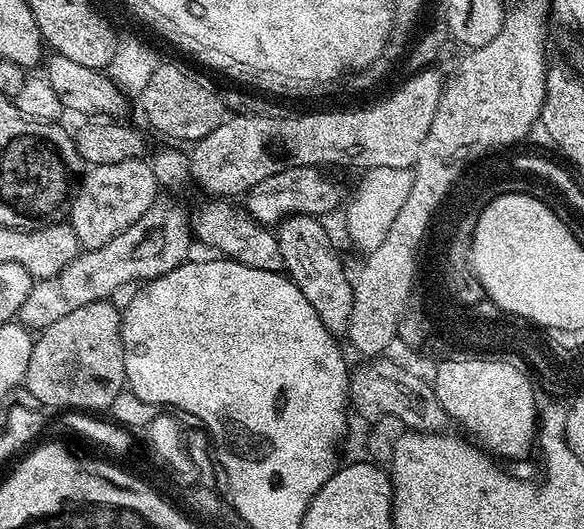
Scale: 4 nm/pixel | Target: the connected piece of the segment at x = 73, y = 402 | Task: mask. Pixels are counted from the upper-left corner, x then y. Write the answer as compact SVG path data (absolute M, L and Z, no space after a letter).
M109 299L87 303L87 307L70 311L68 315L63 315L63 319L55 319L55 323L36 334L23 385L39 399L41 405L53 411L105 411L110 408L116 395L127 385L121 342L121 314L122 310L115 308Z

